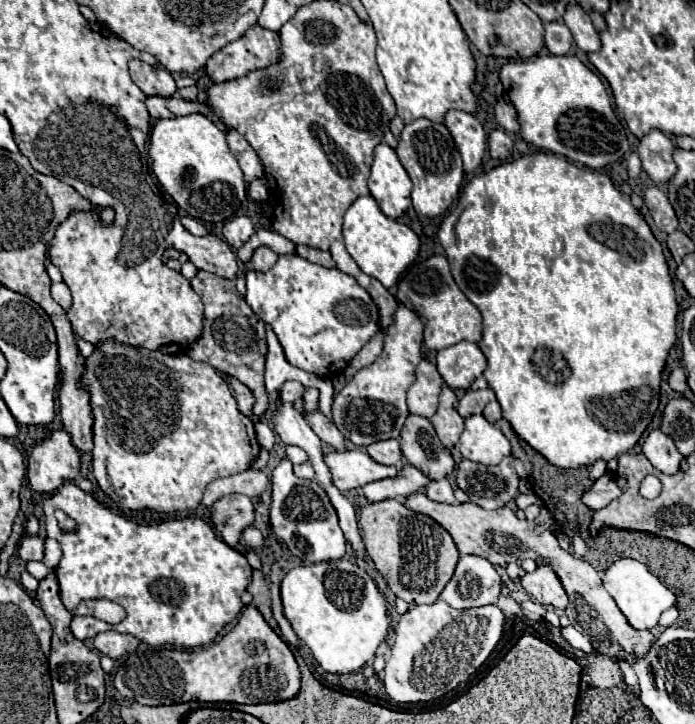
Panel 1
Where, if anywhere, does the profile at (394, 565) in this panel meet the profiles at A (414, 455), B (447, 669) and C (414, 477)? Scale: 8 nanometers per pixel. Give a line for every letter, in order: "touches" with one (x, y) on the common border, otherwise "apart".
A: apart
B: touches (425, 604)
C: touches (384, 499)

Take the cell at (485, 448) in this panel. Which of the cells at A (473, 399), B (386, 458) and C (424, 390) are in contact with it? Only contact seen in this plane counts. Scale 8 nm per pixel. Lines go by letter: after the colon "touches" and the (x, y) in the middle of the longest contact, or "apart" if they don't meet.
A: touches (473, 415)
B: apart
C: apart

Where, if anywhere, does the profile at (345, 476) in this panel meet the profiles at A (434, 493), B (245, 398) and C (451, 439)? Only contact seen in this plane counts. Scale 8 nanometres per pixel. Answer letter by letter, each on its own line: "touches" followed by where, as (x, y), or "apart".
A: apart
B: apart
C: apart

